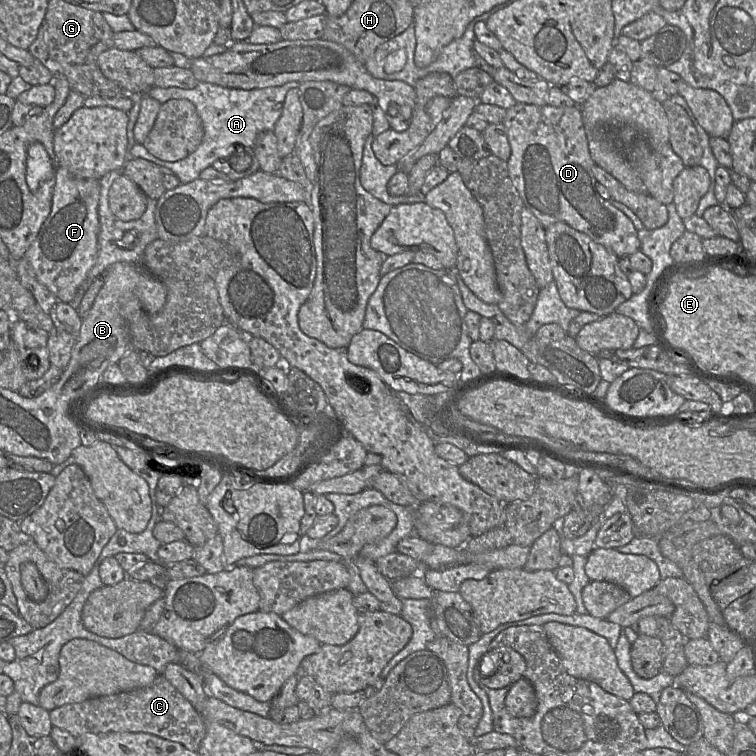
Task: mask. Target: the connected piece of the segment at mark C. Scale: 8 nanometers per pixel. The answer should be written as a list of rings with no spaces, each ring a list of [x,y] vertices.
[[[160,674],[146,687],[95,697],[79,703],[65,704],[49,711],[49,717],[53,726],[68,731],[74,737],[79,737],[85,733],[144,732],[181,743],[191,751],[197,751],[199,749],[206,735],[204,717],[163,675]]]

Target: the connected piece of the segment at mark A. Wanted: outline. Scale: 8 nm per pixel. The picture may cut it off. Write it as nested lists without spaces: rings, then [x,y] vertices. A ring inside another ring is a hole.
[[[290,81],[281,86],[257,88],[251,90],[226,88],[219,85],[198,82],[192,89],[179,87],[152,87],[147,95],[161,104],[170,99],[186,99],[192,102],[202,120],[204,137],[198,148],[182,160],[168,162],[160,160],[150,154],[143,144],[136,143],[130,150],[133,158],[143,158],[159,166],[170,169],[177,176],[181,184],[186,184],[199,178],[200,173],[220,158],[232,154],[238,145],[254,146],[259,134],[273,131],[274,126],[282,114],[283,104],[287,92],[292,88],[299,88],[301,83]]]

